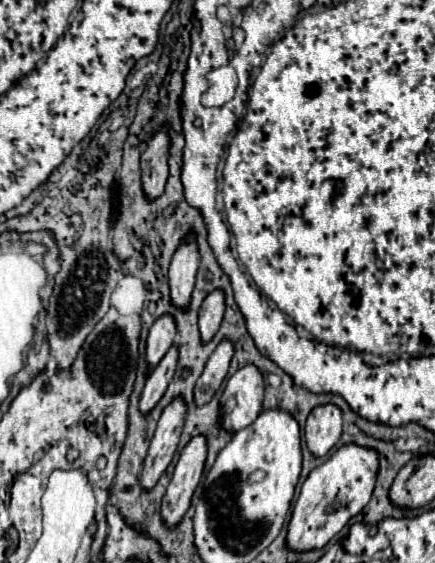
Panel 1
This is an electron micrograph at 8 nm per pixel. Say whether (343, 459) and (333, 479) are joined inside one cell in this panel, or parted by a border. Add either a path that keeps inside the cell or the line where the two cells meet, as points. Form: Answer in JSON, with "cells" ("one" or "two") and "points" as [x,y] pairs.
{"cells":"one","points":[[336,468]]}

